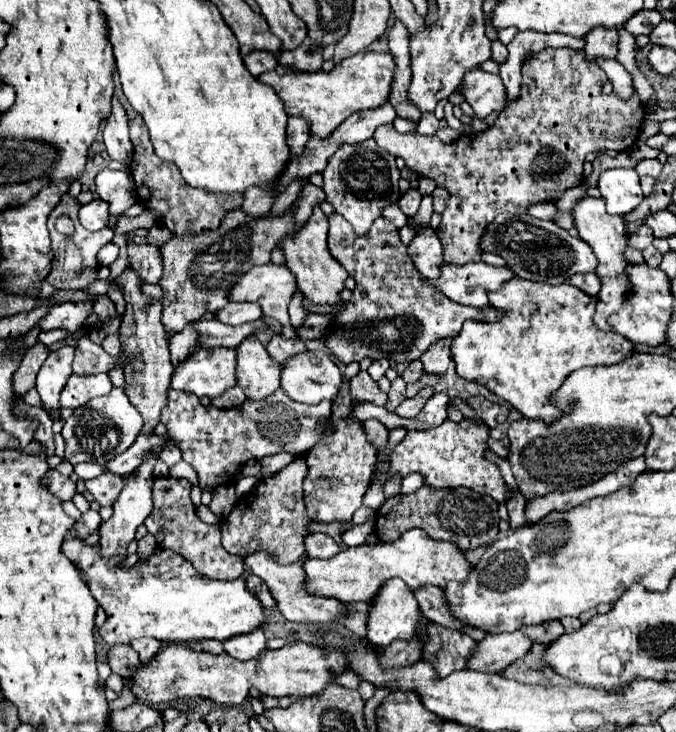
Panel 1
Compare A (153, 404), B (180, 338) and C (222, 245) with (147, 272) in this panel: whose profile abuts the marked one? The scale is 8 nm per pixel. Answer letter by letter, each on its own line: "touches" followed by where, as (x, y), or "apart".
A: touches (136, 274)
B: apart
C: touches (161, 264)

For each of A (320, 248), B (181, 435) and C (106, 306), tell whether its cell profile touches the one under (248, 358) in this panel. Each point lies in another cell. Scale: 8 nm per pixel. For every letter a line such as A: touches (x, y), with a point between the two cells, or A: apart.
A: apart
B: touches (263, 397)
C: apart

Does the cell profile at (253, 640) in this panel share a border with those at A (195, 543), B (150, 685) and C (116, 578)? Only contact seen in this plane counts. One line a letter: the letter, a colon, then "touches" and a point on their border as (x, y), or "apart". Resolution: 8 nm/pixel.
A: apart
B: touches (243, 659)
C: touches (242, 634)

